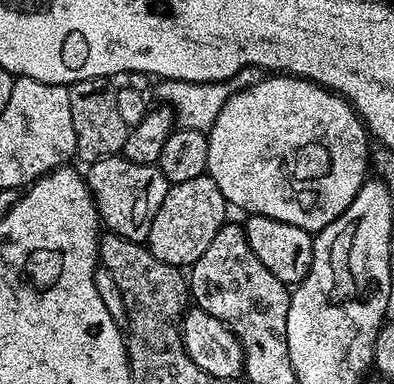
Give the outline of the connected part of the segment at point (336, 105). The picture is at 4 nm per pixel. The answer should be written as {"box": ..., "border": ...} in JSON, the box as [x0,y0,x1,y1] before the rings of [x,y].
{"box":[208,74,370,234],"border":[[[283,74],[269,75],[267,80],[259,84],[252,84],[242,92],[234,92],[226,102],[226,106],[222,106],[220,116],[214,118],[214,126],[208,132],[208,145],[210,146],[208,172],[218,186],[218,190],[222,190],[224,199],[228,201],[233,209],[241,208],[244,214],[274,218],[278,222],[293,224],[302,230],[315,234],[322,231],[326,226],[330,226],[330,222],[334,222],[334,218],[341,216],[346,210],[346,206],[350,206],[350,202],[354,202],[358,190],[364,185],[370,172],[370,152],[368,156],[370,133],[363,123],[358,122],[355,115],[340,116],[341,97],[321,88],[320,85],[302,82],[298,76]]]}

